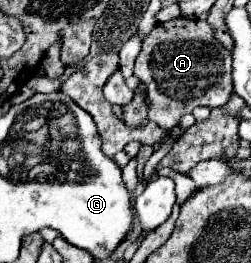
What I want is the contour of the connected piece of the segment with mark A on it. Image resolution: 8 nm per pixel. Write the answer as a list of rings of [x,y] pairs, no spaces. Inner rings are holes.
[[[174,19],[158,23],[136,59],[134,73],[148,87],[148,119],[172,129],[194,107],[220,107],[232,93],[232,57],[216,41],[212,29],[200,19]]]

